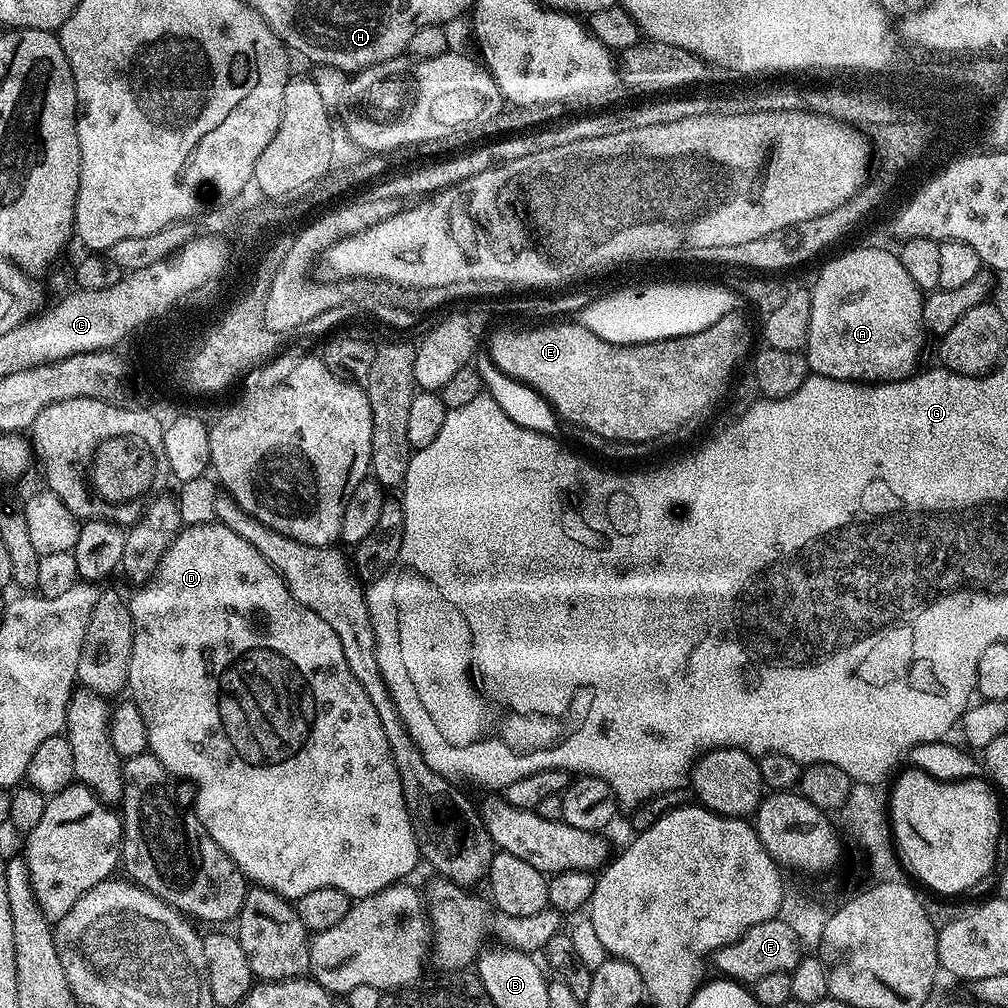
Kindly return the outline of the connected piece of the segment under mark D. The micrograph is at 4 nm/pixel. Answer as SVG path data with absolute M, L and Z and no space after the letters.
M219 522L189 524L177 533L172 544L164 552L155 572L135 590L137 592L130 596L134 642L130 654L127 691L130 693L131 699L135 700L138 710L146 722L148 751L158 758L158 762L162 762L164 769L173 777L179 778L181 776L184 780L193 780L196 783L196 804L194 803L196 817L200 819L202 826L210 834L210 838L214 838L214 842L218 842L220 849L239 866L245 877L253 885L268 888L289 902L302 898L302 894L310 894L310 890L322 890L323 888L342 890L347 896L353 898L373 896L375 892L381 892L384 888L390 888L393 884L408 878L408 875L415 870L416 863L421 863L422 857L420 847L416 844L416 835L412 829L410 814L406 810L402 782L398 778L398 770L394 766L394 758L390 754L390 742L386 742L386 730L382 726L382 722L378 722L378 714L374 711L374 705L371 704L366 690L362 690L362 686L358 686L358 678L354 678L354 674L350 674L350 666L346 662L346 657L342 655L342 642L338 642L338 634L334 634L334 630L330 630L330 626L326 626L326 622L322 622L322 618L318 618L318 614L314 614L314 610L302 606L302 602L298 602L294 598L294 594L290 594L290 590L284 585L283 578L277 574L274 566L270 566L270 562L266 562L266 558L262 558L262 554L258 554L258 550L254 550L254 546L250 546L250 542L246 542L246 538L234 534L234 530L230 530L225 524Z

